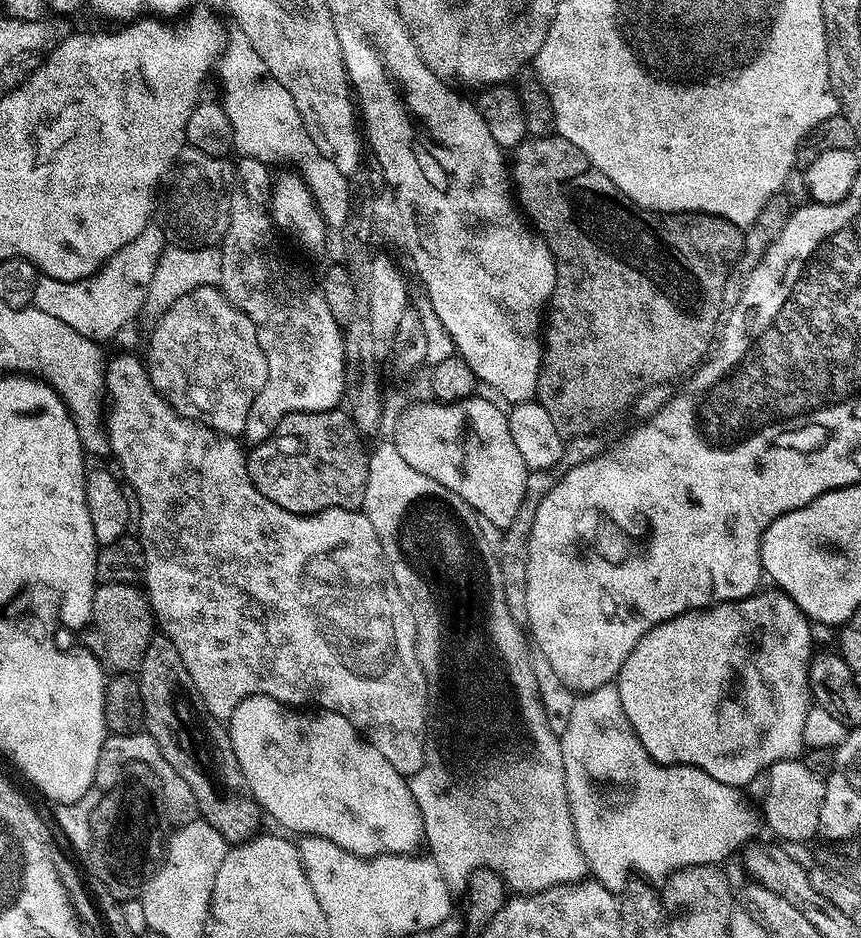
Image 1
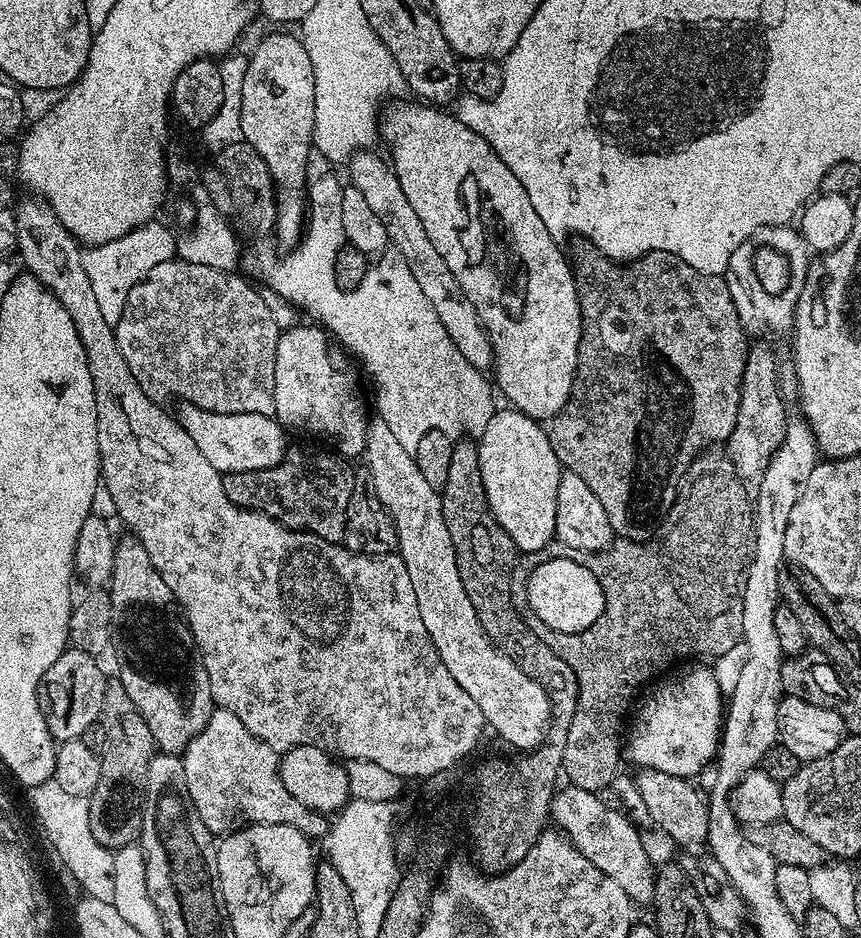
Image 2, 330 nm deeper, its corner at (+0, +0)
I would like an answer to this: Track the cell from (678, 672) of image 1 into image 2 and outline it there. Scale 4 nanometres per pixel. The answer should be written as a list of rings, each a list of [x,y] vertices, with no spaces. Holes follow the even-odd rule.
[[[700,662],[693,664],[696,664],[693,668],[688,668],[685,672],[678,673],[677,676],[665,675],[657,679],[647,689],[648,697],[644,701],[643,699],[639,701],[640,709],[637,710],[636,717],[634,717],[634,712],[630,727],[626,732],[626,756],[627,759],[629,756],[636,763],[637,769],[649,768],[650,770],[662,770],[662,774],[671,776],[696,778],[696,775],[707,764],[709,767],[715,761],[716,751],[720,748],[720,734],[724,727],[726,700],[716,681],[715,671],[711,667],[703,668],[700,665],[703,663]]]

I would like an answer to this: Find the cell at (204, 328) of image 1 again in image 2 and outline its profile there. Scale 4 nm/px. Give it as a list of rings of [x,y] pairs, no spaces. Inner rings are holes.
[[[182,259],[161,262],[154,266],[150,274],[142,282],[130,290],[130,298],[126,298],[126,306],[122,310],[122,318],[114,326],[116,345],[122,350],[122,358],[126,358],[126,366],[130,366],[130,374],[142,386],[142,390],[151,400],[164,402],[167,396],[177,396],[177,401],[193,404],[202,410],[218,414],[262,414],[271,416],[274,413],[274,354],[278,354],[278,338],[282,329],[274,322],[270,309],[260,297],[259,291],[243,275],[226,269],[215,269],[209,266],[194,265],[193,262]]]

